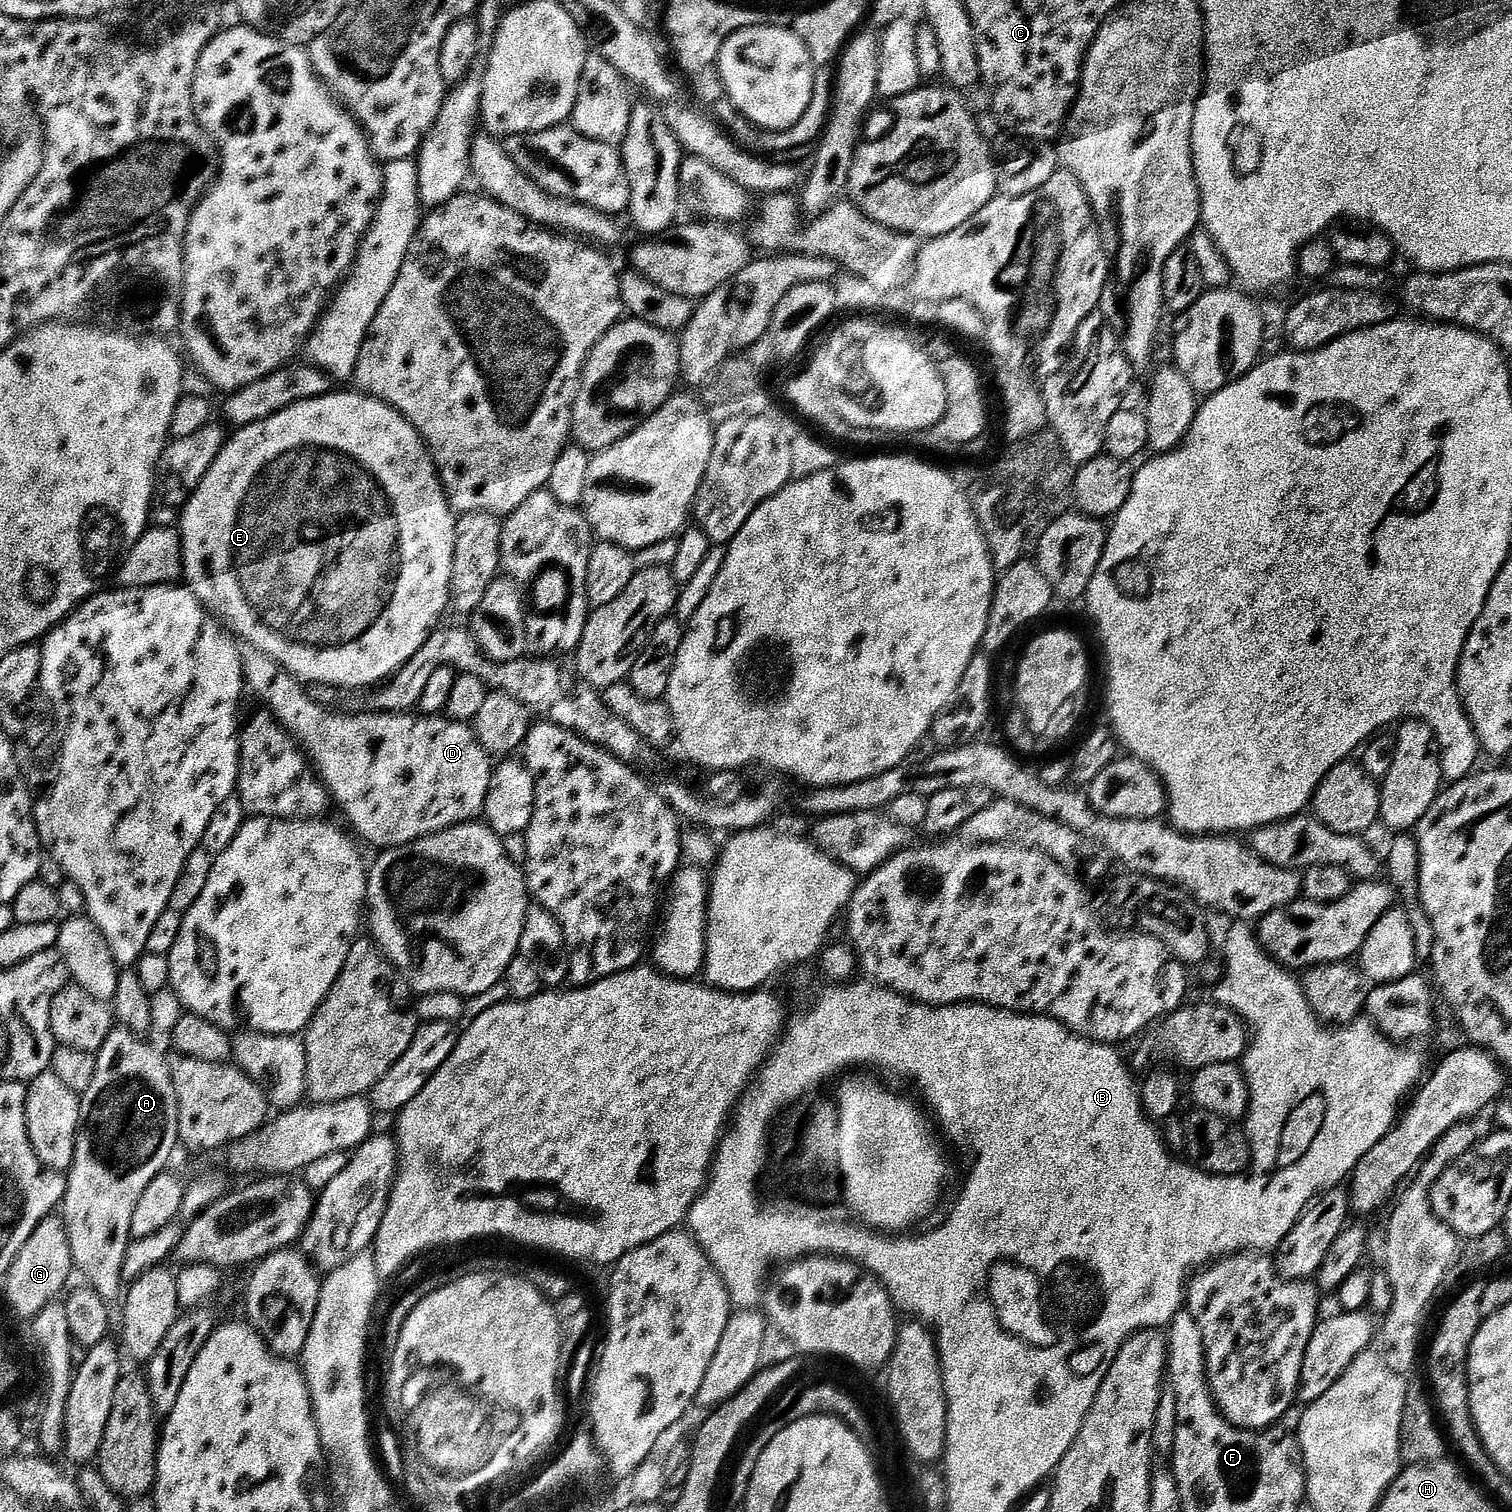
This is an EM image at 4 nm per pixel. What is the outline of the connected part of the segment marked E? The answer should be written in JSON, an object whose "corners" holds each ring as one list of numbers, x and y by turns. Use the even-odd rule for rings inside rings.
{"corners":[[333,390,322,398,298,402,266,418,266,422,254,422,254,426,235,429,227,437,218,458,214,458,196,493,188,499,178,521,180,545,184,548,183,579,188,579,187,587,209,613,233,637,262,650,262,654,270,659,277,660,297,680,308,684,331,684,337,690,371,689,387,681,424,645,426,638,440,622,440,616,449,607,456,529,456,519,448,505,439,472,416,427,386,402,365,396,359,390,351,391]]}

